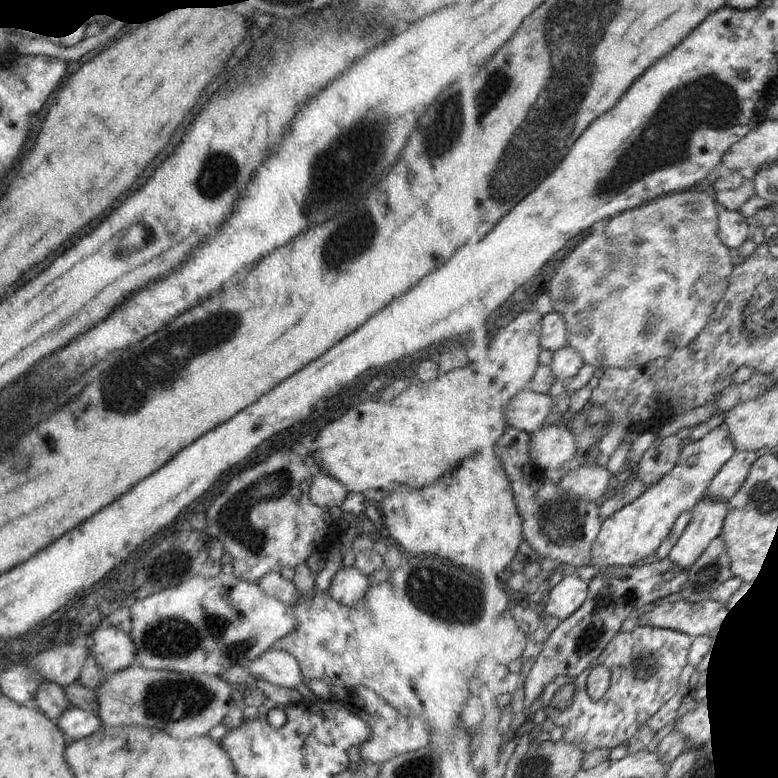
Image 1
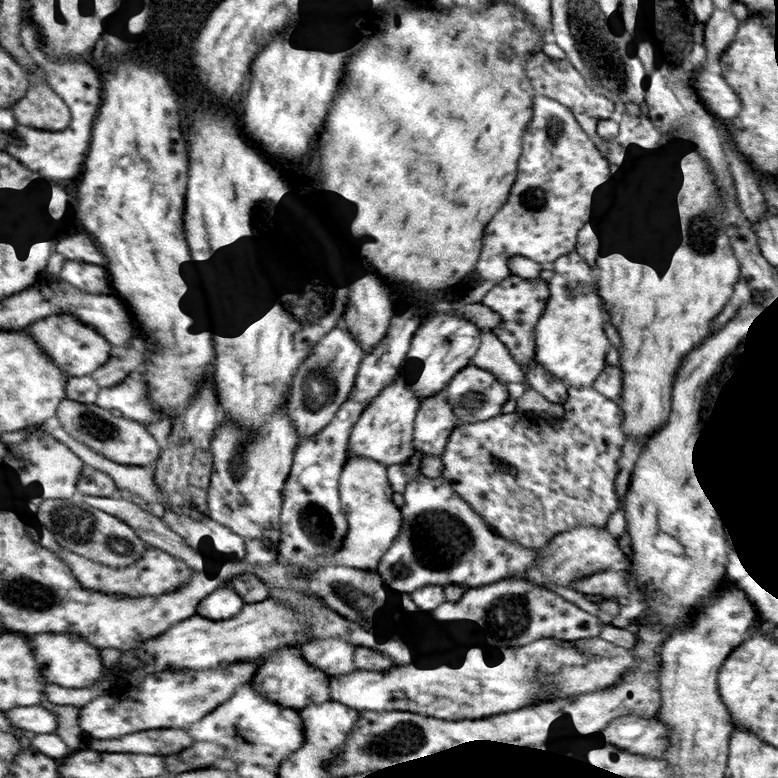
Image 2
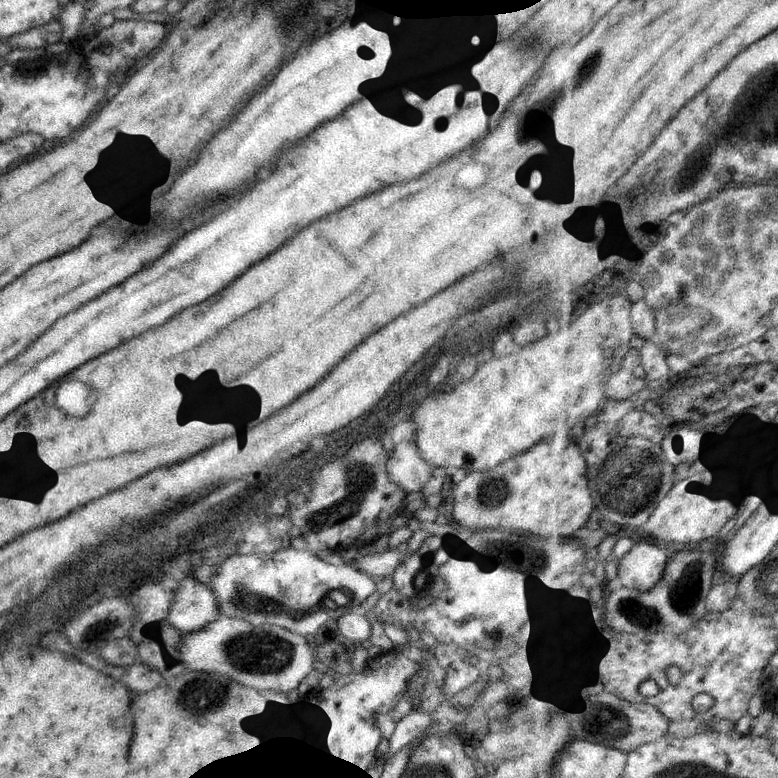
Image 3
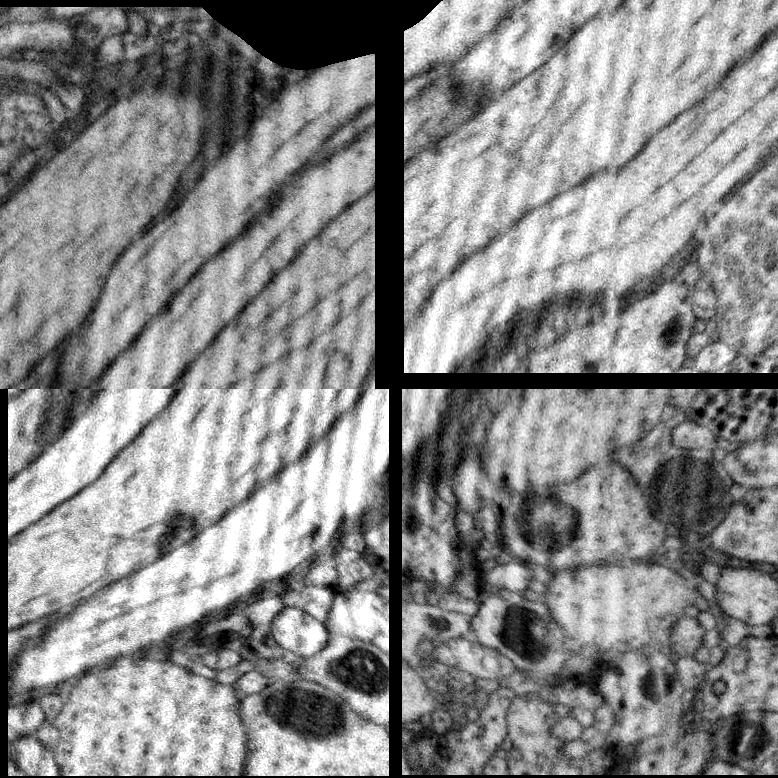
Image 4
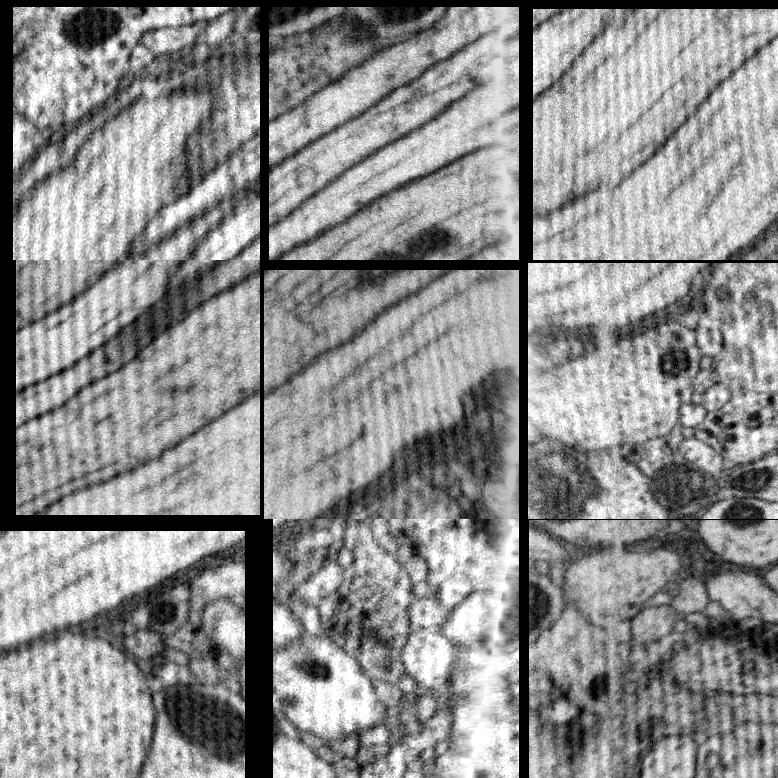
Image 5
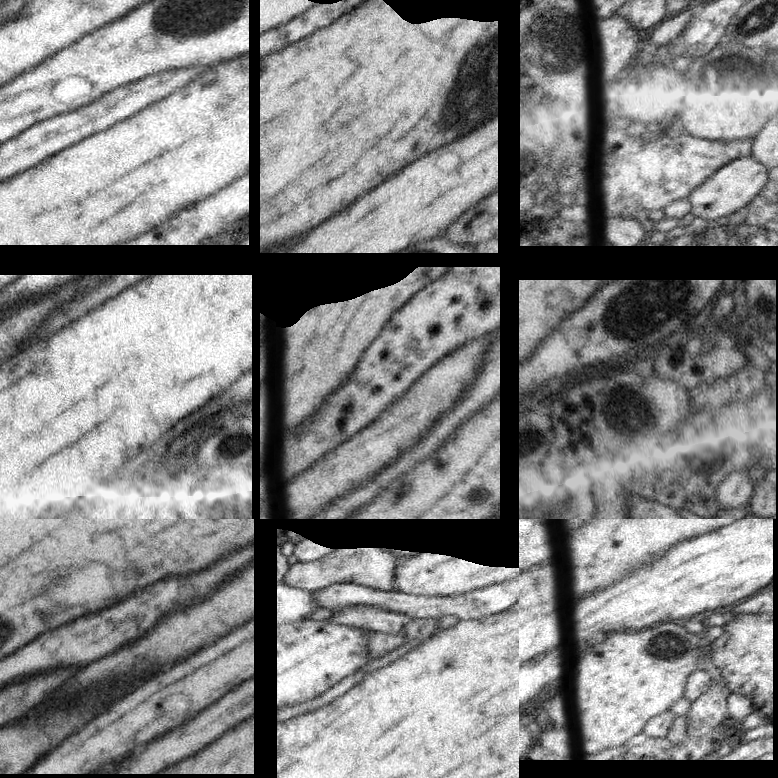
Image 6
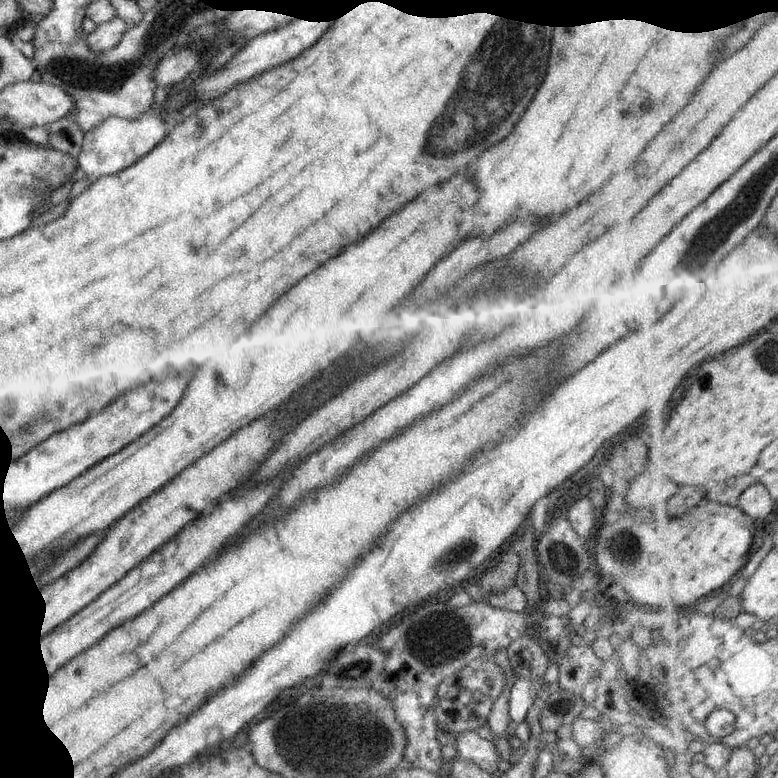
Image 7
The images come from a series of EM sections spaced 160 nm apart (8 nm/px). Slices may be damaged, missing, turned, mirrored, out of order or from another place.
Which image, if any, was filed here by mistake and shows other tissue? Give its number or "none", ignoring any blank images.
2

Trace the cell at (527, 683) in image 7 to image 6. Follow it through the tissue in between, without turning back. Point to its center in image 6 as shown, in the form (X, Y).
(735, 491)

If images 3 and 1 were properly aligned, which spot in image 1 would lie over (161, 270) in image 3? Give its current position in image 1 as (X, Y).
(100, 318)

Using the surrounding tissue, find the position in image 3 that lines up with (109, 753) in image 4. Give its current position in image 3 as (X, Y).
(8, 759)

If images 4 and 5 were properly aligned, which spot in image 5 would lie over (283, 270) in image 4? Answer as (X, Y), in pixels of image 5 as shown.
(319, 224)

